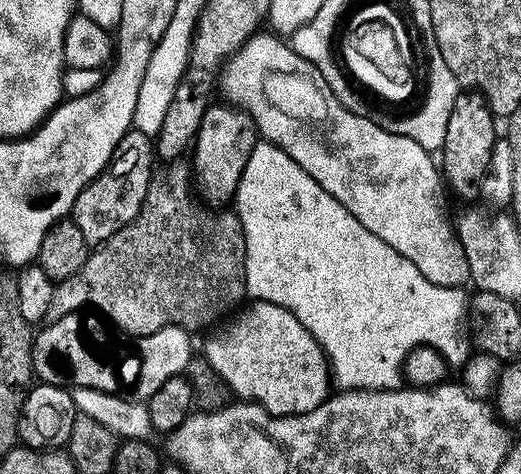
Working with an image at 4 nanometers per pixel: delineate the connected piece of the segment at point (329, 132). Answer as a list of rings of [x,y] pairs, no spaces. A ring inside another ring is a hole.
[[[265,30],[258,31],[235,55],[230,56],[225,61],[219,73],[219,92],[220,90],[226,96],[222,97],[232,107],[240,108],[242,112],[251,117],[253,124],[257,128],[257,135],[262,141],[281,148],[291,159],[299,162],[299,166],[303,166],[303,170],[307,170],[307,174],[311,174],[311,178],[315,178],[315,182],[319,182],[319,186],[323,186],[323,190],[327,190],[327,194],[334,196],[354,218],[363,226],[367,226],[367,230],[371,234],[375,234],[375,238],[383,238],[383,242],[387,242],[387,246],[391,246],[399,254],[403,254],[403,258],[407,258],[407,262],[411,262],[419,270],[419,274],[423,274],[425,278],[444,288],[459,288],[470,283],[465,251],[457,237],[454,221],[451,216],[449,220],[448,214],[445,213],[445,196],[447,197],[447,192],[443,187],[443,176],[439,171],[438,161],[434,159],[429,150],[424,149],[419,143],[413,142],[411,138],[404,137],[403,134],[392,133],[391,130],[385,129],[381,122],[377,120],[375,122],[371,117],[363,116],[364,114],[360,111],[352,112],[347,110],[347,107],[343,106],[343,103],[335,98],[331,87],[327,86],[327,78],[324,72],[320,72],[314,64],[307,62],[307,58],[300,56],[282,37],[270,34]]]

